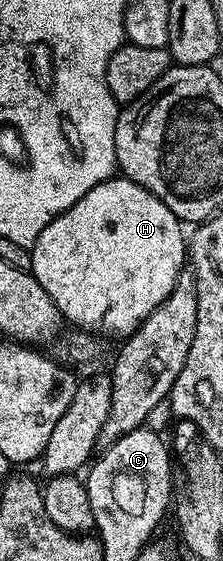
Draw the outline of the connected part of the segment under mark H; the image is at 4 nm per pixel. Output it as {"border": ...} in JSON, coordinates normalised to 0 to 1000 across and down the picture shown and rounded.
{"border":[[[511,314],[444,326],[426,335],[408,335],[408,342],[377,346],[336,365],[278,378],[247,392],[229,392],[229,399],[211,399],[211,406],[193,406],[193,414],[175,414],[166,431],[139,442],[148,456],[139,485],[157,492],[157,499],[175,499],[175,506],[193,506],[193,520],[211,520],[211,528],[229,528],[229,535],[256,544],[256,553],[296,576],[332,574],[345,585],[381,592],[457,588],[471,595],[574,599],[628,585],[632,572],[659,563],[677,563],[677,556],[695,556],[695,549],[713,549],[713,542],[731,542],[731,535],[749,535],[749,528],[785,513],[794,496],[821,487],[821,476],[839,467],[839,417],[812,408],[821,408],[812,390],[789,389],[767,378],[767,371],[749,371],[749,364],[731,364],[731,357],[713,357],[704,348],[677,344],[659,335],[605,328],[570,316]]]}

